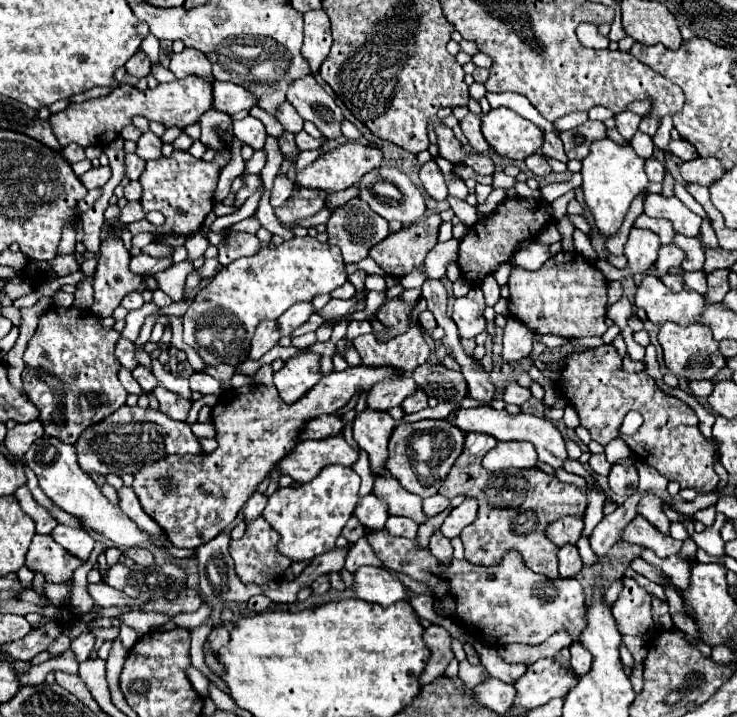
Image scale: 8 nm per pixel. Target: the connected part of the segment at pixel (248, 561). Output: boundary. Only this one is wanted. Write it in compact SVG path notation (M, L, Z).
M263 518L249 522L245 536L241 540L231 540L229 548L239 580L261 586L281 578L283 572L291 566L291 560L277 554L277 542L279 536Z

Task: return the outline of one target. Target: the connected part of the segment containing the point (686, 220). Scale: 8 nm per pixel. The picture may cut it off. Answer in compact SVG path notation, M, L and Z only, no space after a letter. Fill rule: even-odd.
M647 194L643 206L645 206L647 216L653 216L653 218L659 216L659 218L671 220L675 232L685 234L685 236L699 236L701 218L697 214L693 214L679 198Z

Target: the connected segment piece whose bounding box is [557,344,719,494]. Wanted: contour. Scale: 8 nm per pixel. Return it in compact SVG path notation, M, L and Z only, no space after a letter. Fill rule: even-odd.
M603 344L595 350L575 352L567 356L567 366L559 376L557 386L573 402L581 426L585 426L593 440L609 444L621 436L619 426L627 412L637 410L643 416L643 426L633 436L621 436L639 462L651 464L667 480L675 480L681 488L693 488L697 494L707 494L717 488L719 476L713 470L717 442L707 440L699 432L699 420L685 402L665 394L655 380L643 370L627 374L621 370L621 356L613 344Z

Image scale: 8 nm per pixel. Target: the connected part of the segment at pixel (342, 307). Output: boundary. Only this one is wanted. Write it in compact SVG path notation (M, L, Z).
M359 292L359 294L355 294L353 298L349 298L349 300L329 300L327 302L327 306L323 306L323 310L319 312L325 320L333 320L333 318L337 318L337 316L345 316L345 314L349 314L351 312L351 308L355 308L357 304L365 304L365 300L367 300L367 292Z

